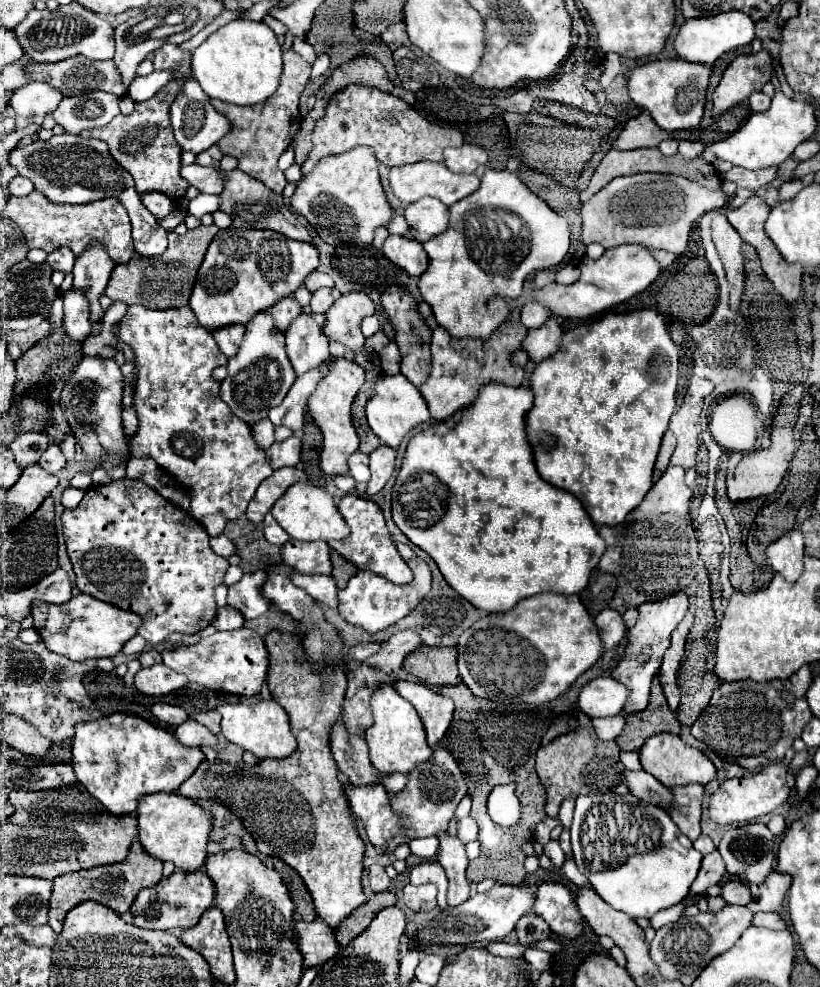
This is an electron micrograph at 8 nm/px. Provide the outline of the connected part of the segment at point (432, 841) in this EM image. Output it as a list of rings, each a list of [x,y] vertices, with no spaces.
[[[435,836],[415,839],[409,844],[409,848],[411,848],[411,852],[413,852],[415,856],[421,856],[421,858],[433,858],[433,856],[437,854],[439,841]]]

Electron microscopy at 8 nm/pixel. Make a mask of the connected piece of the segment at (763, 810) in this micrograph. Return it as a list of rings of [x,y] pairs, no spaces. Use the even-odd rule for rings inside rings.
[[[777,762],[765,766],[761,772],[757,772],[751,778],[729,778],[721,782],[721,786],[709,798],[709,818],[719,826],[735,826],[775,812],[789,798],[789,786],[785,774],[787,774],[787,766]]]

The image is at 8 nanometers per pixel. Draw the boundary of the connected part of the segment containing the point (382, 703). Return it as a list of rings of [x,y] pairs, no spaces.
[[[385,686],[373,692],[371,710],[373,710],[375,722],[365,732],[365,740],[369,744],[371,762],[381,774],[385,776],[395,772],[409,774],[417,764],[427,762],[433,756],[433,750],[425,742],[425,728],[421,718],[417,716],[415,708],[395,692],[393,686]]]

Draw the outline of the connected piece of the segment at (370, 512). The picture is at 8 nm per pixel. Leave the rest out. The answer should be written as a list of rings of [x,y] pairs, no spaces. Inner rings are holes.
[[[347,494],[339,502],[339,512],[343,516],[343,520],[347,522],[347,526],[351,528],[351,534],[339,542],[331,542],[329,546],[333,550],[337,550],[345,560],[355,564],[359,570],[369,570],[369,572],[381,574],[387,580],[397,582],[397,584],[407,584],[409,580],[413,580],[413,574],[411,574],[409,566],[405,564],[405,560],[399,556],[399,552],[389,536],[389,530],[385,526],[383,514],[375,502],[359,498],[355,494]]]

